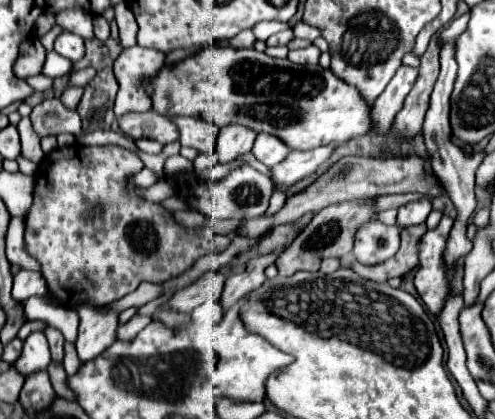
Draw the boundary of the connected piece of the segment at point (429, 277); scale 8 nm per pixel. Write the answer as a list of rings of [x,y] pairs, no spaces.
[[[443,215],[435,229],[428,229],[424,237],[418,241],[418,271],[414,277],[414,285],[418,289],[418,295],[426,303],[426,307],[436,315],[444,303],[444,297],[448,293],[446,281],[444,281],[444,261],[442,261],[442,249],[448,239],[454,220]]]

